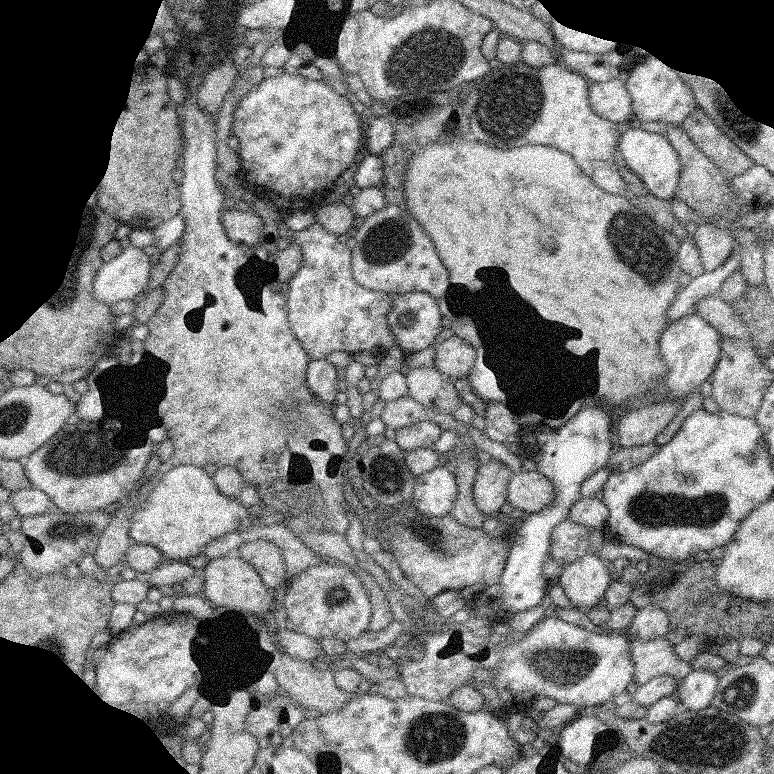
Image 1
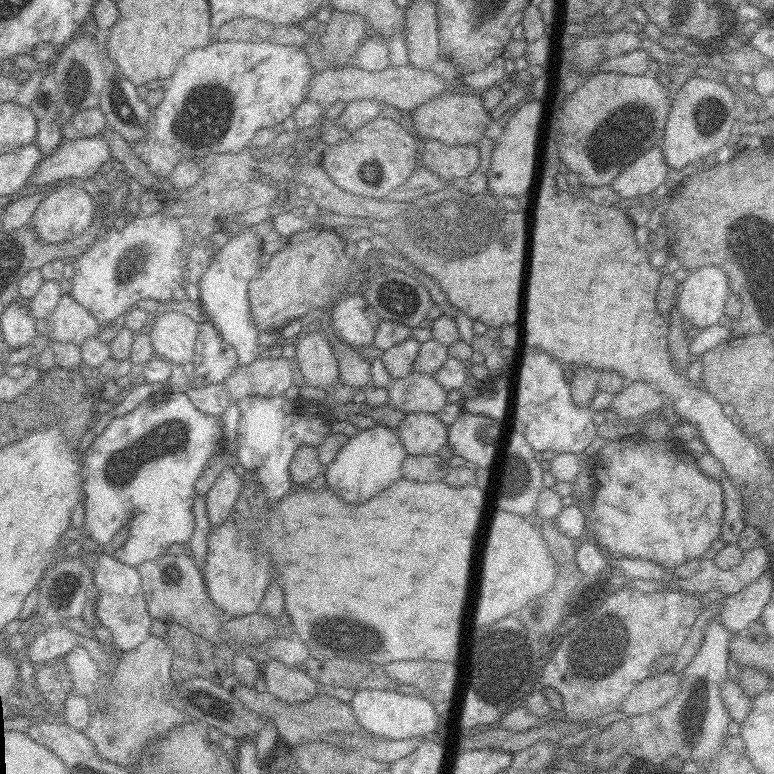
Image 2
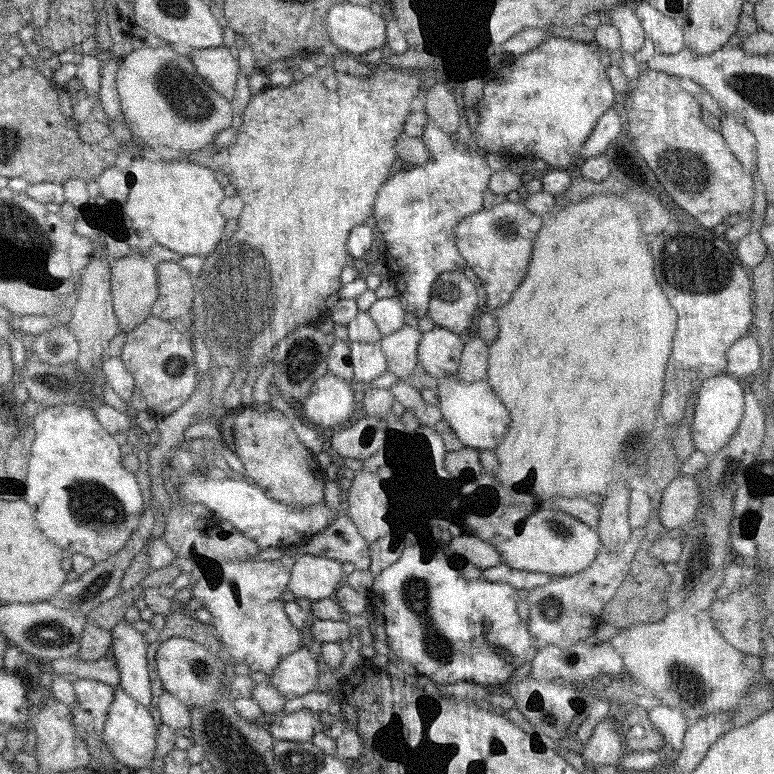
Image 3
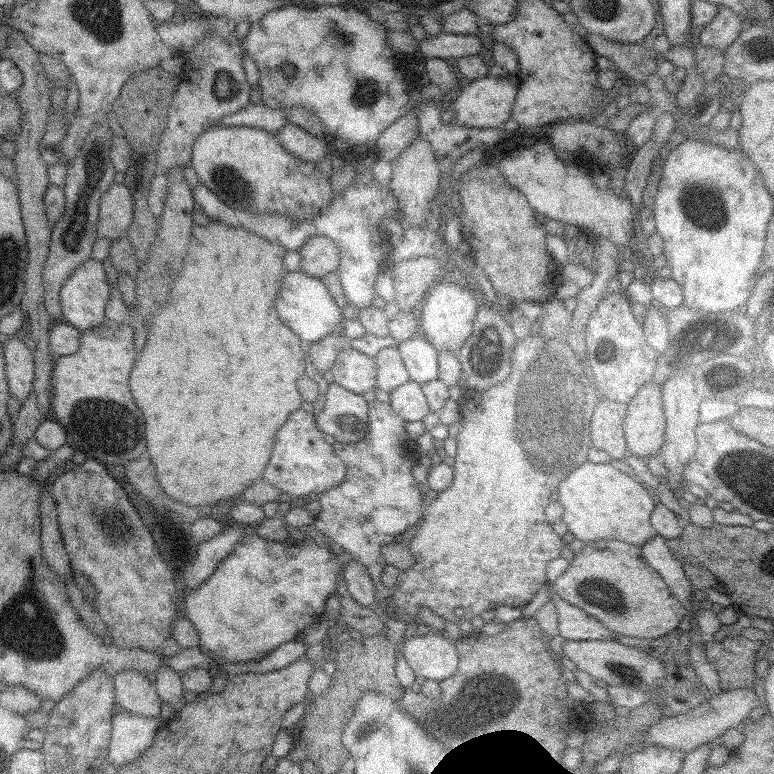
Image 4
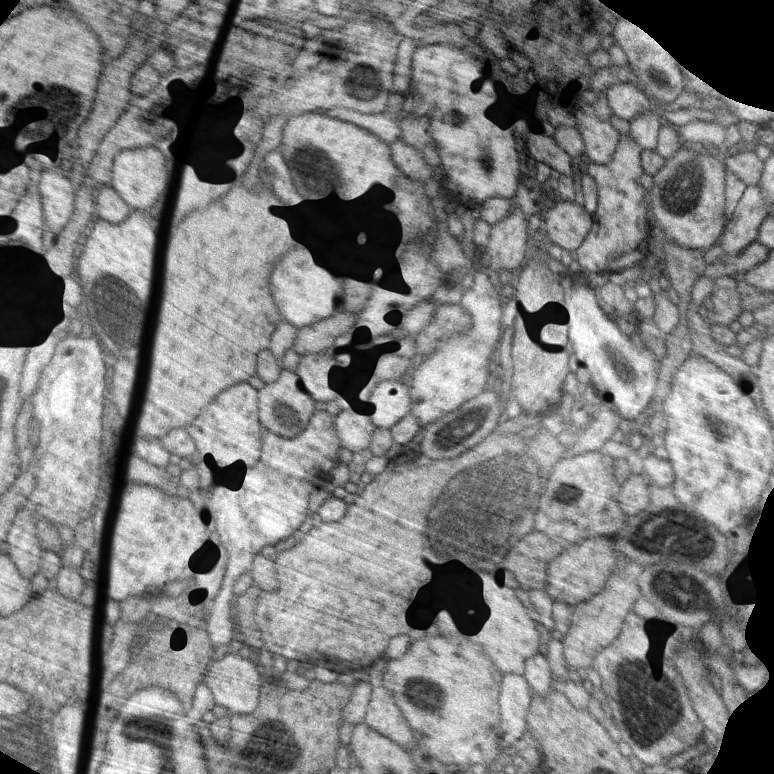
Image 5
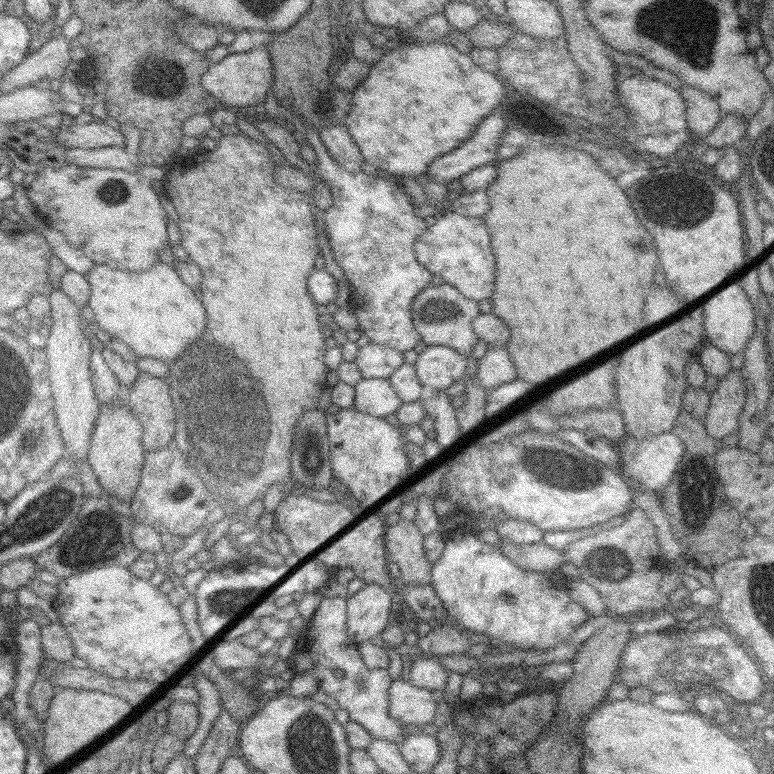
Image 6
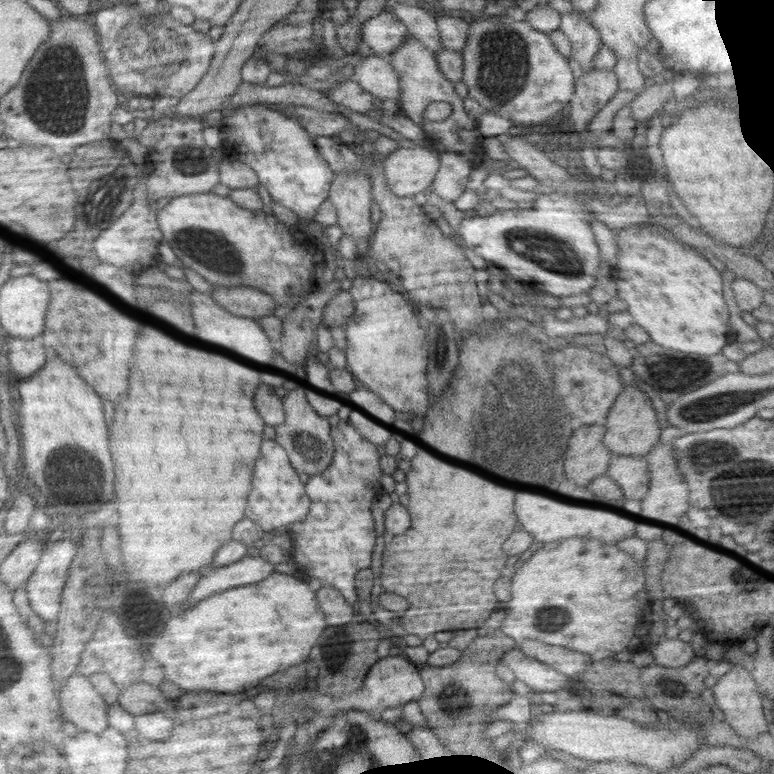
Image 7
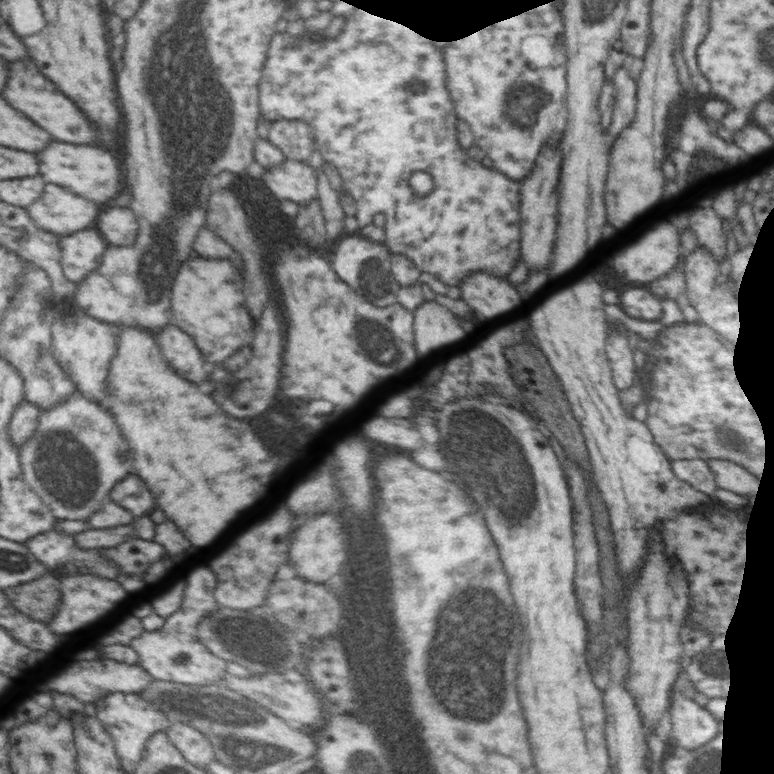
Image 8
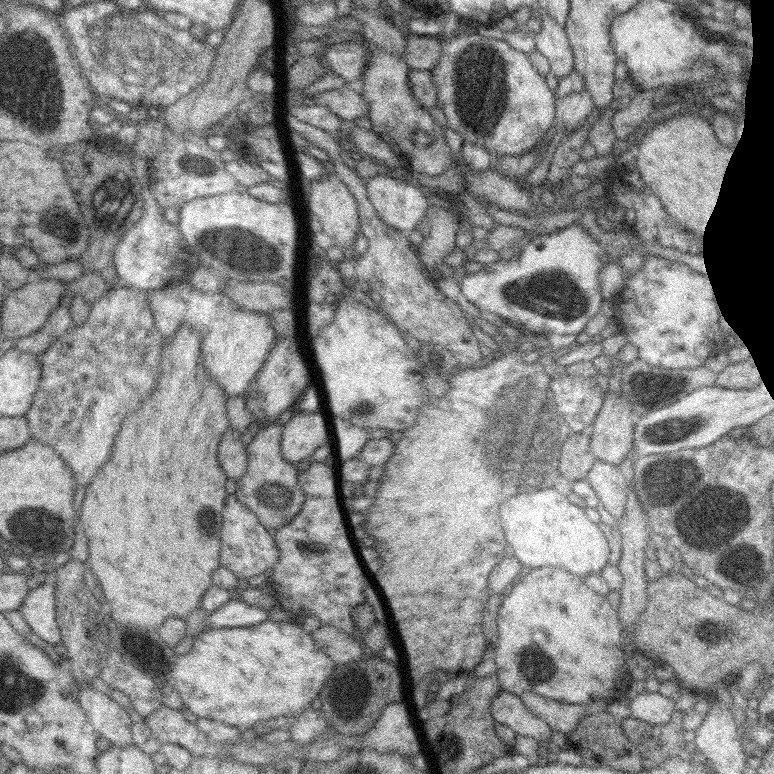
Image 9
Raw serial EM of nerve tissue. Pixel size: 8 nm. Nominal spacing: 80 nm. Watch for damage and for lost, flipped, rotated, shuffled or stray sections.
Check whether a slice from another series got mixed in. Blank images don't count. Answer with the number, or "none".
8

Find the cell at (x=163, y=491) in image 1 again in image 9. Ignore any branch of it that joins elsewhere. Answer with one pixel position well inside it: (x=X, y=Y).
(x=544, y=526)

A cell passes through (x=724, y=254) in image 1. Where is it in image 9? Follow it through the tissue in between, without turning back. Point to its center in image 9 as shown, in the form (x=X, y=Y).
(x=26, y=310)

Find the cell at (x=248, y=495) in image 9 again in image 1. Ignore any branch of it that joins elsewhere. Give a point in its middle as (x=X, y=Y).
(x=414, y=319)

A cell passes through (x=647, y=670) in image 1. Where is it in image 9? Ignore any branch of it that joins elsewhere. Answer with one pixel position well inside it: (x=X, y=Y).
(x=347, y=105)

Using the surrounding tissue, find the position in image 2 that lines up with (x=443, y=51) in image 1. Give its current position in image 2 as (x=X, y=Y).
(x=590, y=665)

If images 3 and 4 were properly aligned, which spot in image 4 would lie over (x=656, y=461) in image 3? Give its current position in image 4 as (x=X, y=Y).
(x=144, y=250)

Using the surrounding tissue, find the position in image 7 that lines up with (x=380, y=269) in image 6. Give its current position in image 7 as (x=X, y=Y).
(x=344, y=509)

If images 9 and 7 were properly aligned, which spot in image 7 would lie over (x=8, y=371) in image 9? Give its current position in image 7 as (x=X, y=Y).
(x=9, y=297)

